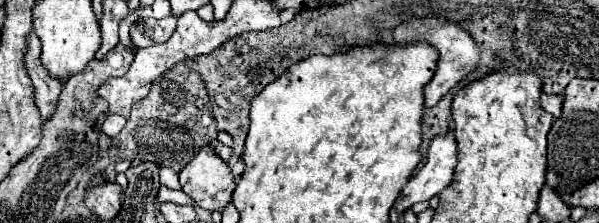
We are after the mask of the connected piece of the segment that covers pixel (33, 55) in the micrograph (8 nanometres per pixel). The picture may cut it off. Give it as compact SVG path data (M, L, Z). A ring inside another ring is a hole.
M27 34L27 52L23 56L23 62L25 62L25 68L35 86L35 104L41 112L41 118L47 120L47 118L51 118L51 114L57 106L57 98L61 94L61 84L55 82L53 78L49 78L49 74L41 66L39 50L41 50L39 38L35 34Z

